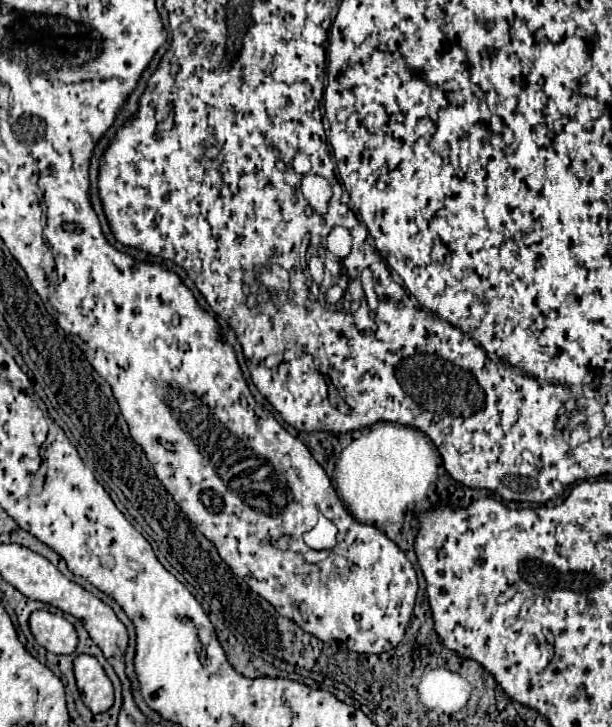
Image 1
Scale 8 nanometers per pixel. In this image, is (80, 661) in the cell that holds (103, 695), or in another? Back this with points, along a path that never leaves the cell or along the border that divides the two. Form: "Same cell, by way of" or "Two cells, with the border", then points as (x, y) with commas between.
Same cell, by way of (100, 676)

